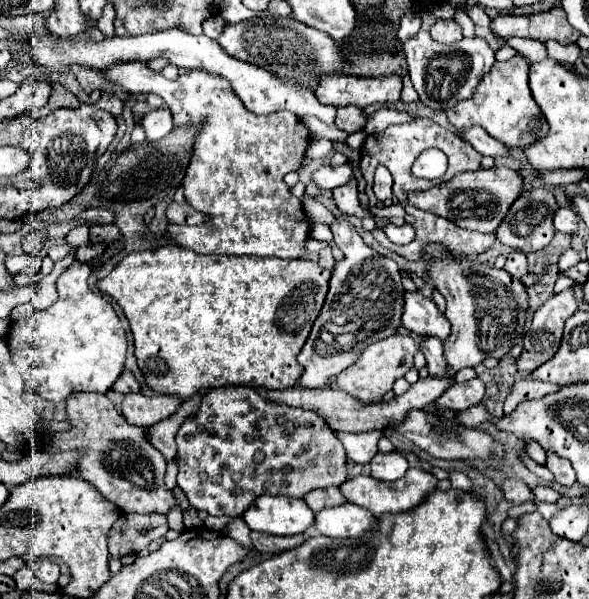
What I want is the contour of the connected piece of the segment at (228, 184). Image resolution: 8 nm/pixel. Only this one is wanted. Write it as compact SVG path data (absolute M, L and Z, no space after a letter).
M133 61L133 63L121 63L121 65L113 65L113 67L107 67L103 69L103 75L113 83L115 89L121 89L121 91L129 91L129 93L157 93L165 99L165 103L169 105L171 113L173 113L173 125L175 127L181 127L181 125L191 125L191 127L197 127L197 137L195 137L195 145L193 145L193 155L191 155L191 161L187 165L187 173L183 177L183 189L185 189L185 201L197 209L197 211L203 211L207 213L211 219L209 223L205 225L197 225L197 227L187 227L187 225L167 225L167 233L171 235L171 241L181 245L181 247L187 247L187 249L193 249L197 253L205 253L205 255L257 255L257 257L281 257L281 259L299 259L303 257L307 251L303 249L303 243L305 239L309 237L309 227L311 227L311 221L309 217L305 215L301 203L297 197L291 195L291 189L285 185L283 177L291 171L297 171L301 167L301 161L305 157L305 151L309 147L309 129L307 125L295 117L293 113L287 113L287 111L279 111L279 113L271 113L271 115L255 115L251 113L243 101L239 101L239 97L235 97L235 91L231 89L231 83L225 79L225 77L217 77L213 73L207 73L207 71L187 71L187 73L181 73L175 81L169 81L165 79L161 73L155 73L151 71L145 63L139 63L139 61Z

